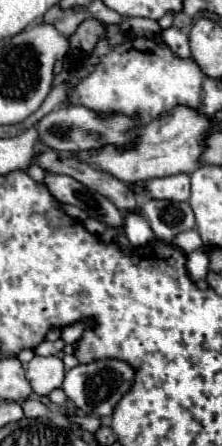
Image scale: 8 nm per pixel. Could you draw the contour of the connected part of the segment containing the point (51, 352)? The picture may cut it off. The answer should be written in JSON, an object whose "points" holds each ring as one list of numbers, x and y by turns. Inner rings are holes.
{"points":[[55,340,55,342,41,342,37,348,35,348,35,354,37,356,55,356,57,352,63,350,63,340]]}

